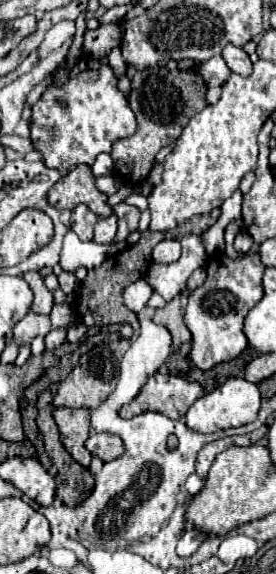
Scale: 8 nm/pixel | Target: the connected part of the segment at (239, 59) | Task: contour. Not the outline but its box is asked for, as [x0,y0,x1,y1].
[222,45,252,77]

